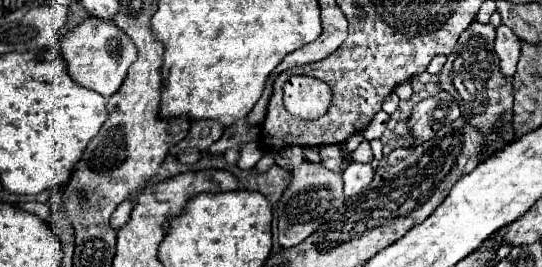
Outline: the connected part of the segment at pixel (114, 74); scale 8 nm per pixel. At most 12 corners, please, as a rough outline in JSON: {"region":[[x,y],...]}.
{"region":[[86,18],[60,38],[68,76],[102,96],[136,60],[118,26]]}

